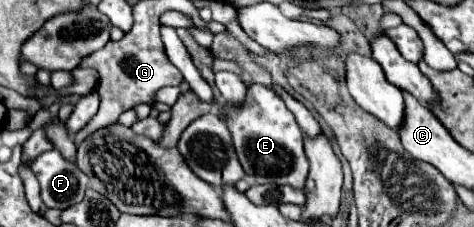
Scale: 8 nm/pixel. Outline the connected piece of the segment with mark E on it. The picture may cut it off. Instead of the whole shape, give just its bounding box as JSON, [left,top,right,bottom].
[222,83,310,191]

